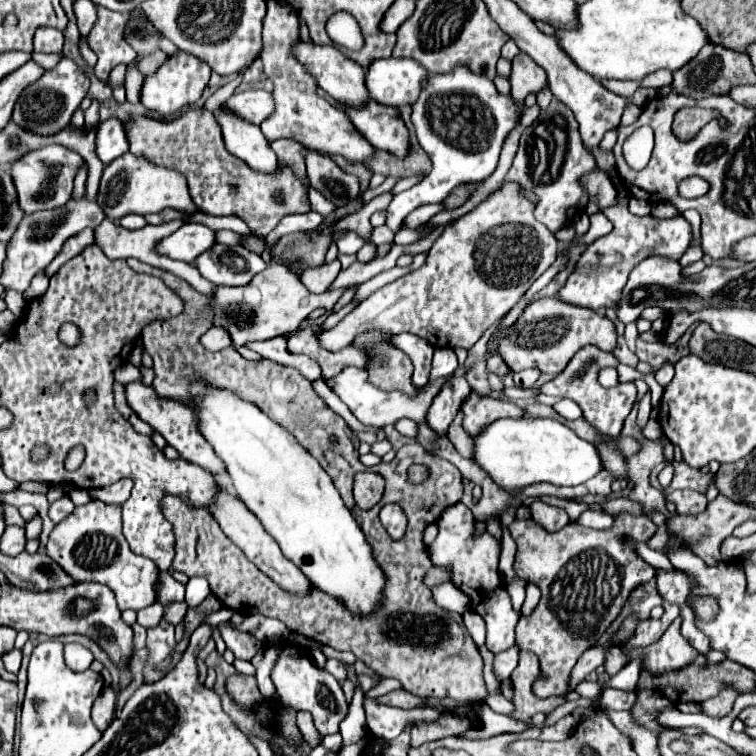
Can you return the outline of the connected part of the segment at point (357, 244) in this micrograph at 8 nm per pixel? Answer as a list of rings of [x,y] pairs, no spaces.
[[[348,232],[336,242],[336,246],[338,246],[338,254],[356,254],[364,246],[364,240],[356,232]]]

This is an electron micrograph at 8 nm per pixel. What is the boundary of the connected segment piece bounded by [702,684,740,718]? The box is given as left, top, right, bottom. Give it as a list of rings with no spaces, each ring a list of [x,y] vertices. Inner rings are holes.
[[[724,684],[722,690],[718,692],[718,696],[702,702],[702,712],[708,714],[708,716],[714,716],[714,718],[722,718],[732,710],[734,700],[738,698],[738,694],[740,692],[732,684]]]

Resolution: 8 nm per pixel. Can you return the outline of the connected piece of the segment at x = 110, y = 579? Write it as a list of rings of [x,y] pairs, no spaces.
[[[92,500],[54,526],[49,536],[46,553],[54,558],[76,582],[100,582],[112,588],[120,610],[140,610],[156,600],[158,568],[152,560],[144,560],[128,548],[122,536],[122,518],[118,506],[108,506]]]

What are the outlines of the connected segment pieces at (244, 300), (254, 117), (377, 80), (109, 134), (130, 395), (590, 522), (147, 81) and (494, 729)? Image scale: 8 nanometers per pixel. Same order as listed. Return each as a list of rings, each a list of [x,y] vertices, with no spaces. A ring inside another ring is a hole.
[[[270,264],[264,272],[254,276],[254,280],[242,288],[226,288],[226,286],[214,288],[214,292],[210,294],[210,304],[214,304],[214,308],[218,308],[218,312],[214,312],[212,326],[224,328],[230,334],[232,344],[238,348],[246,342],[270,340],[270,338],[282,336],[284,332],[296,330],[298,324],[314,308],[324,306],[326,310],[330,310],[342,294],[344,292],[340,292],[340,290],[324,292],[318,296],[310,294],[292,270],[284,268],[282,264]]]
[[[246,90],[246,92],[230,96],[226,102],[222,102],[220,108],[234,112],[234,116],[242,116],[242,120],[250,124],[260,124],[264,118],[272,114],[274,102],[270,92]]]
[[[402,58],[374,60],[374,64],[368,68],[366,74],[366,86],[370,88],[370,96],[376,102],[392,108],[412,106],[414,100],[418,100],[418,92],[422,92],[422,84],[426,84],[426,80],[428,80],[428,72],[416,60],[402,60]]]
[[[108,118],[98,126],[96,136],[96,154],[104,164],[110,164],[114,158],[126,154],[130,144],[126,144],[126,128],[118,118]]]
[[[142,382],[126,384],[126,398],[128,398],[130,408],[144,422],[148,422],[154,430],[158,430],[170,446],[174,446],[178,450],[180,458],[184,458],[188,462],[194,462],[194,464],[210,470],[212,474],[226,474],[226,468],[224,468],[222,460],[218,460],[218,456],[210,448],[210,444],[206,444],[206,440],[202,440],[202,434],[198,432],[198,420],[194,420],[194,412],[188,406],[184,406],[180,402],[174,402],[174,400],[158,398],[156,392],[150,386],[144,386]]]
[[[586,510],[584,514],[578,516],[578,520],[574,520],[580,526],[588,526],[588,528],[598,528],[598,530],[606,530],[612,528],[612,516],[604,514],[604,512],[590,512]]]
[[[188,52],[174,54],[164,62],[164,66],[156,74],[144,78],[142,104],[148,110],[158,112],[160,116],[170,116],[174,112],[180,112],[180,108],[198,102],[208,80],[210,80],[210,66],[206,62],[198,60],[196,56],[190,56]]]
[[[480,706],[478,716],[482,718],[482,728],[466,731],[463,737],[466,739],[484,739],[496,734],[506,734],[506,732],[524,732],[530,730],[532,724],[522,724],[520,720],[514,720],[510,716],[498,714],[490,710],[490,706]]]

